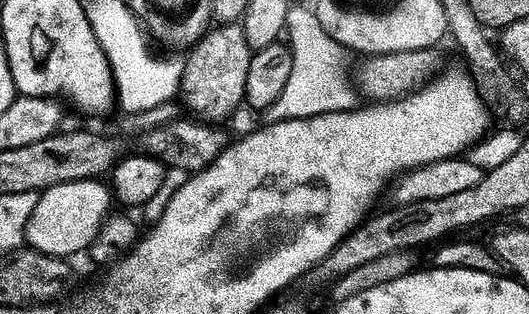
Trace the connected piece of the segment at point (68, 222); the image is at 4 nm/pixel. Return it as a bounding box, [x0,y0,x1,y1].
[27,180,114,258]

